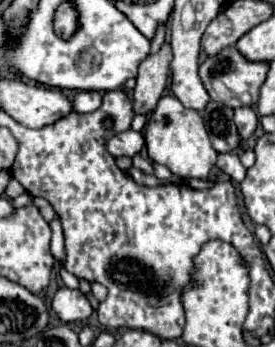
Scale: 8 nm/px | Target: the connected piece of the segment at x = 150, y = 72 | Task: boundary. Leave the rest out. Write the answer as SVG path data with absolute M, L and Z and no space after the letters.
M164 44L158 54L148 56L140 64L138 76L136 76L134 100L132 100L134 114L148 116L156 108L156 102L160 100L168 82L170 62L172 62L172 50L170 50L170 44Z

